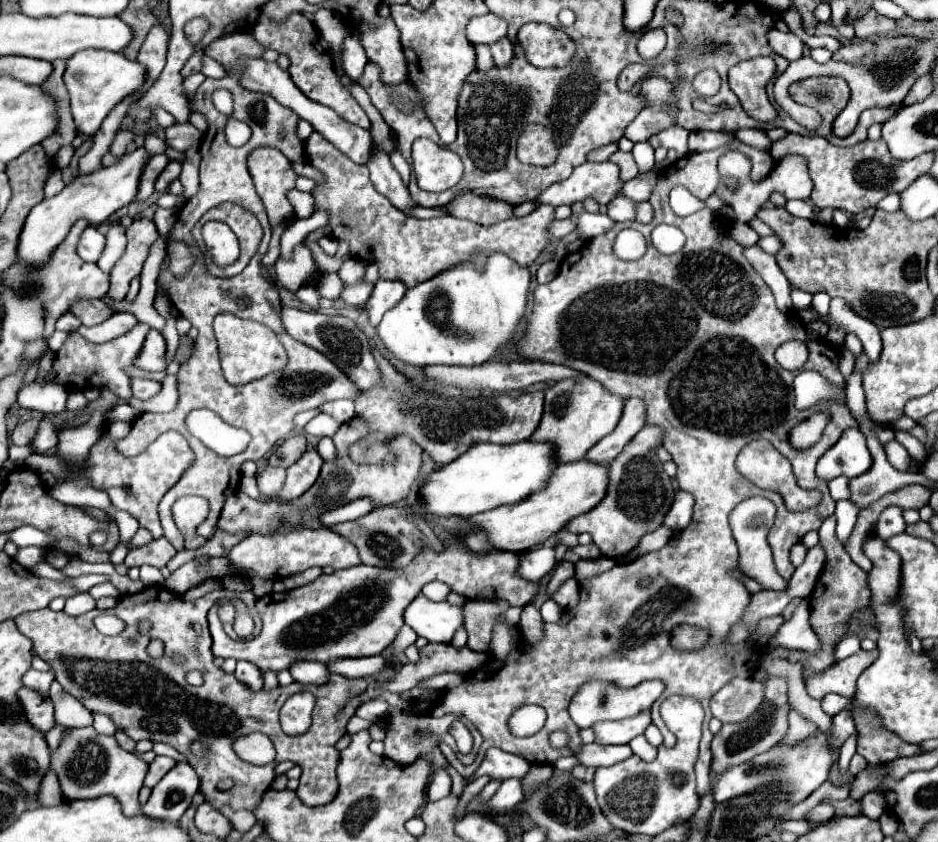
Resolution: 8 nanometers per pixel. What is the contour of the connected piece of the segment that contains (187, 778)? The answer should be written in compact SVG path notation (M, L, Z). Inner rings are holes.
M179 761L155 787L141 813L153 821L179 821L191 805L191 797L199 791L199 777L193 767Z

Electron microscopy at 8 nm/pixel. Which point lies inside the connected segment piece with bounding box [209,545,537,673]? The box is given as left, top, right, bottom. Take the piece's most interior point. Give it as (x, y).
(354, 613)

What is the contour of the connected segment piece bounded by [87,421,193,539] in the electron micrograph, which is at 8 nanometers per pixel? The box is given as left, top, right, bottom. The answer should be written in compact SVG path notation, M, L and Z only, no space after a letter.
M113 421L103 439L97 441L91 447L91 455L87 459L87 477L91 479L93 487L103 489L113 507L127 511L129 515L133 515L141 527L149 529L153 539L159 539L163 535L161 523L159 523L159 515L157 515L157 505L161 501L161 497L179 481L179 475L183 473L183 469L187 469L187 465L193 461L193 451L187 443L187 439L181 437L181 433L177 431L169 431L167 435L161 435L147 451L143 451L137 457L123 457L119 455L119 451L115 449L115 439L125 437L131 429L129 421Z

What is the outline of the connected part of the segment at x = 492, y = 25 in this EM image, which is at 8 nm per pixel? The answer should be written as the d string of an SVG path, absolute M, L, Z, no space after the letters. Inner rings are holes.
M487 13L483 17L475 17L467 25L467 39L471 43L491 45L503 37L507 37L507 21L493 15L493 13Z

